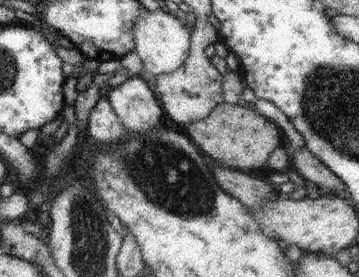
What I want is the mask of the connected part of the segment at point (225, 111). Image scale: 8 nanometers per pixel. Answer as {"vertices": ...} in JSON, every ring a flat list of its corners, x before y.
{"vertices":[[222,102,208,117,193,121,186,127,188,137,206,155,222,165,246,167,246,169,267,165,270,154,280,145,280,129,251,105,234,105]]}

